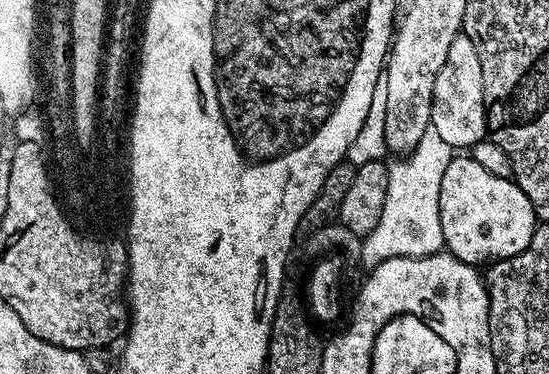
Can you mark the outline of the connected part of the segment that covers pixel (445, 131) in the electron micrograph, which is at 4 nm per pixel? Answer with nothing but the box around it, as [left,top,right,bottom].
[430,34,487,150]

